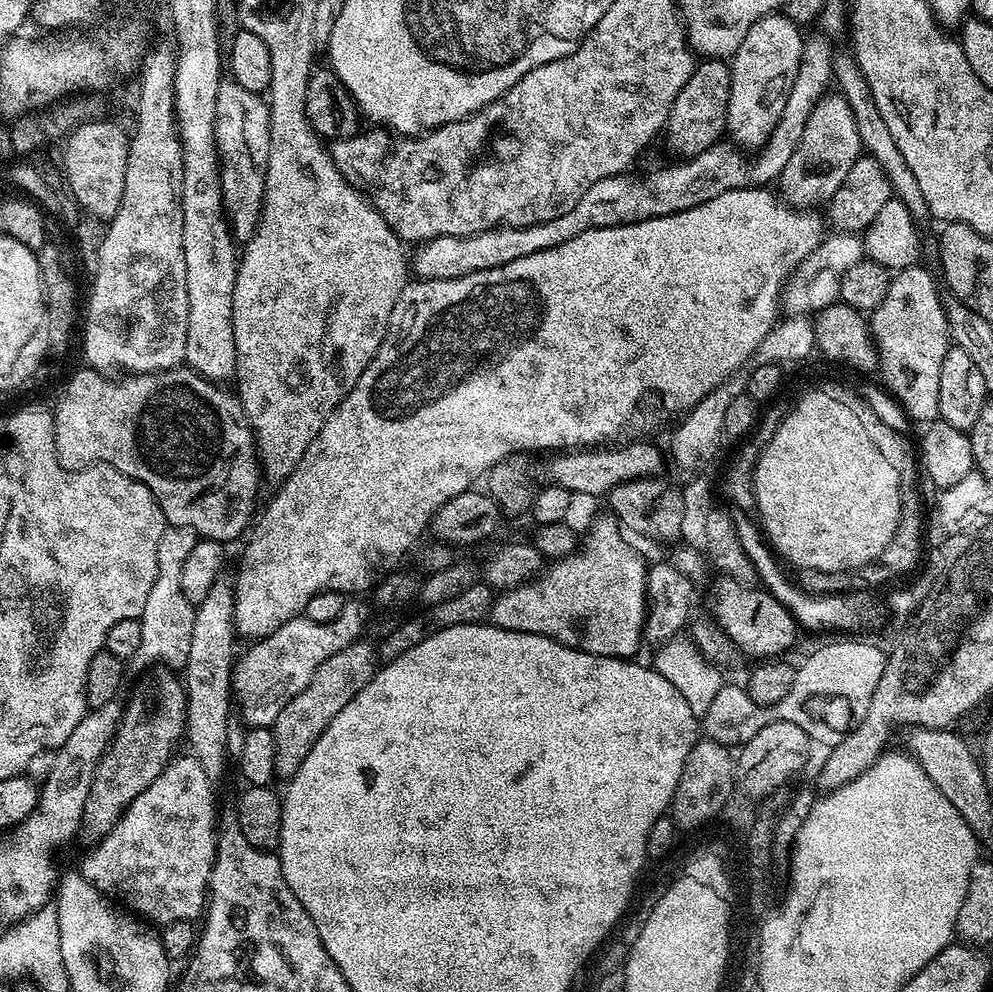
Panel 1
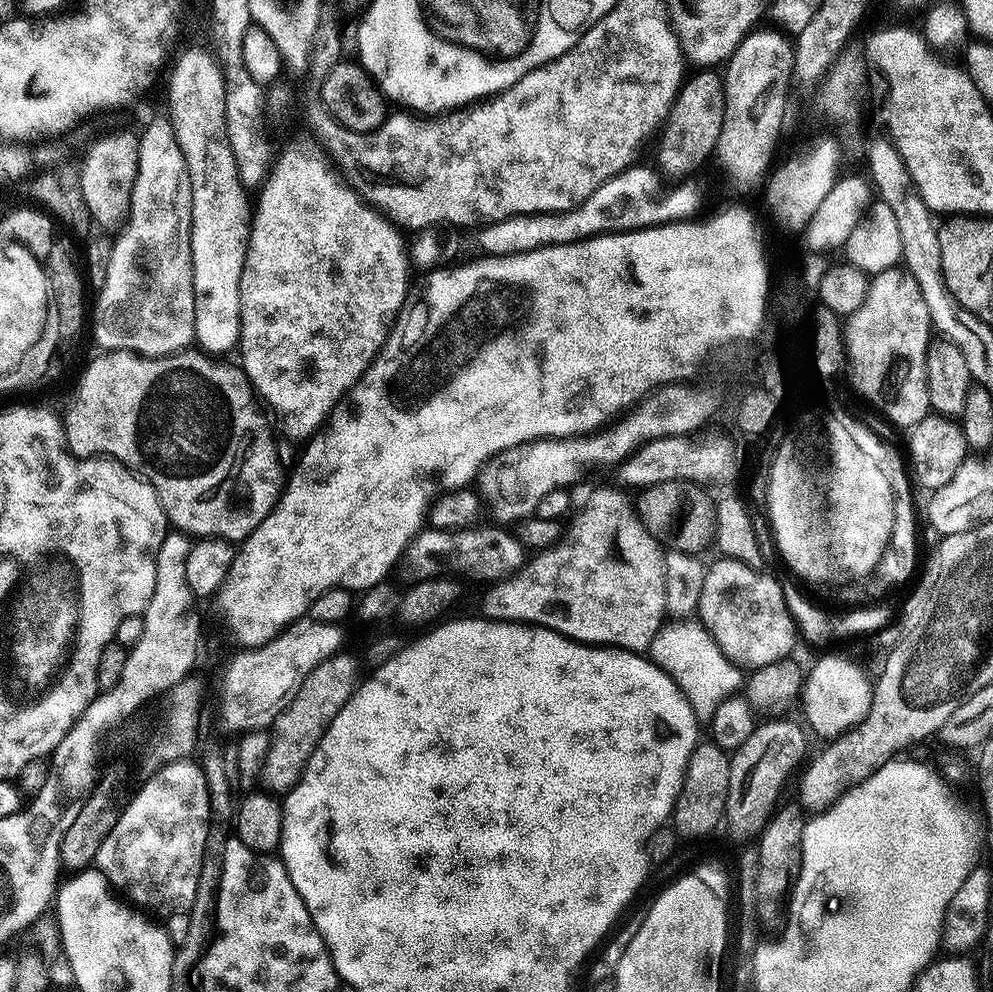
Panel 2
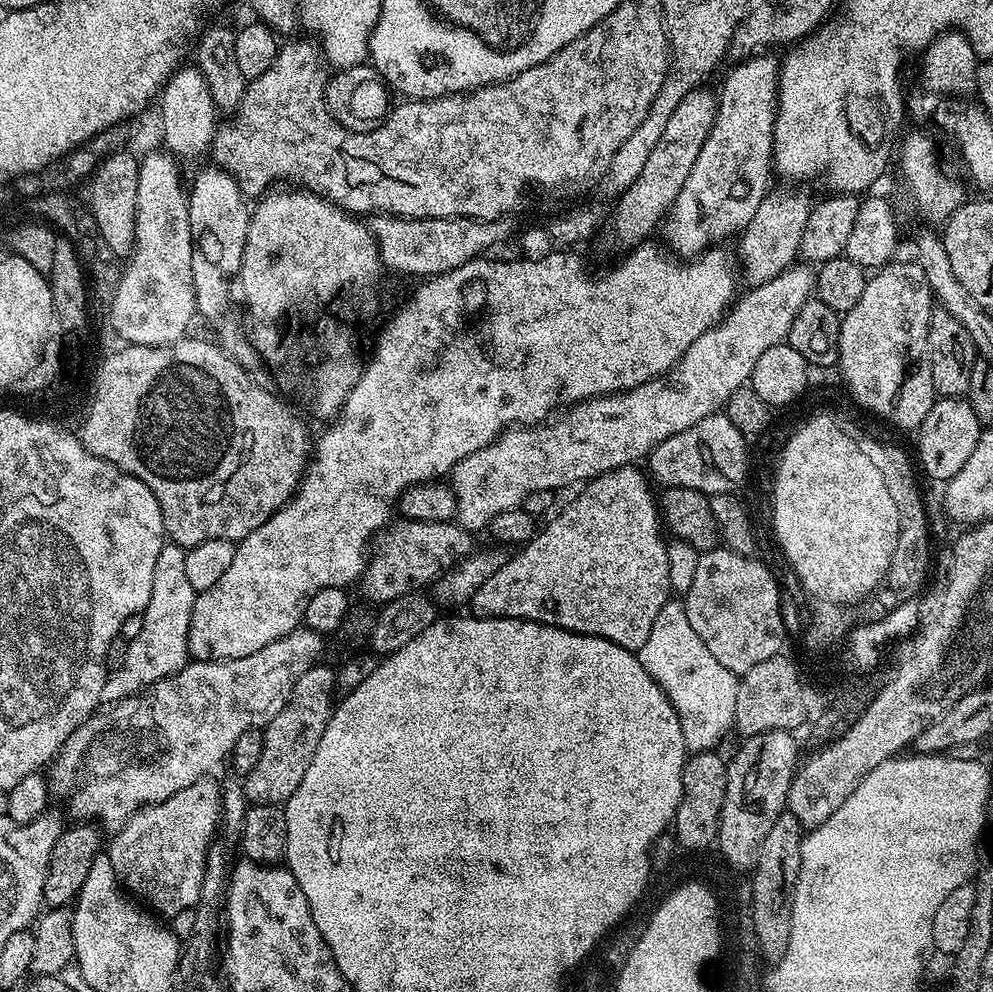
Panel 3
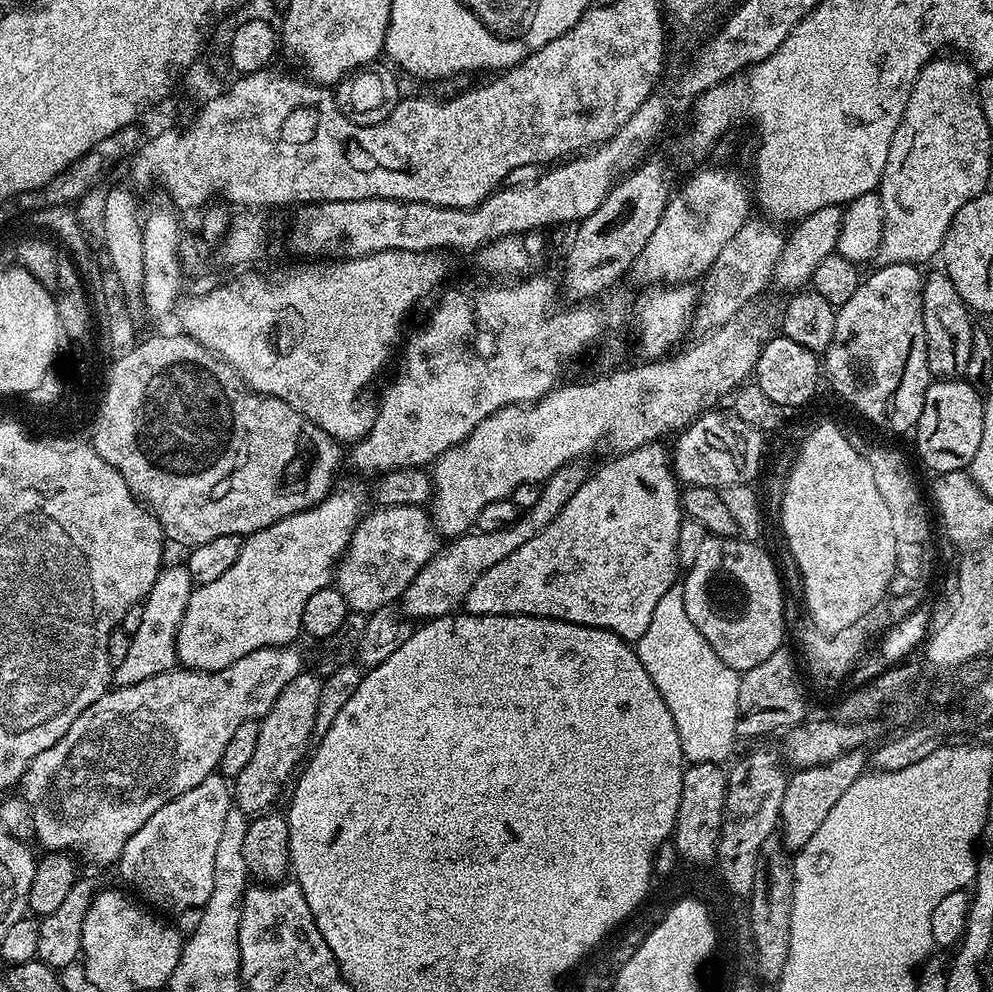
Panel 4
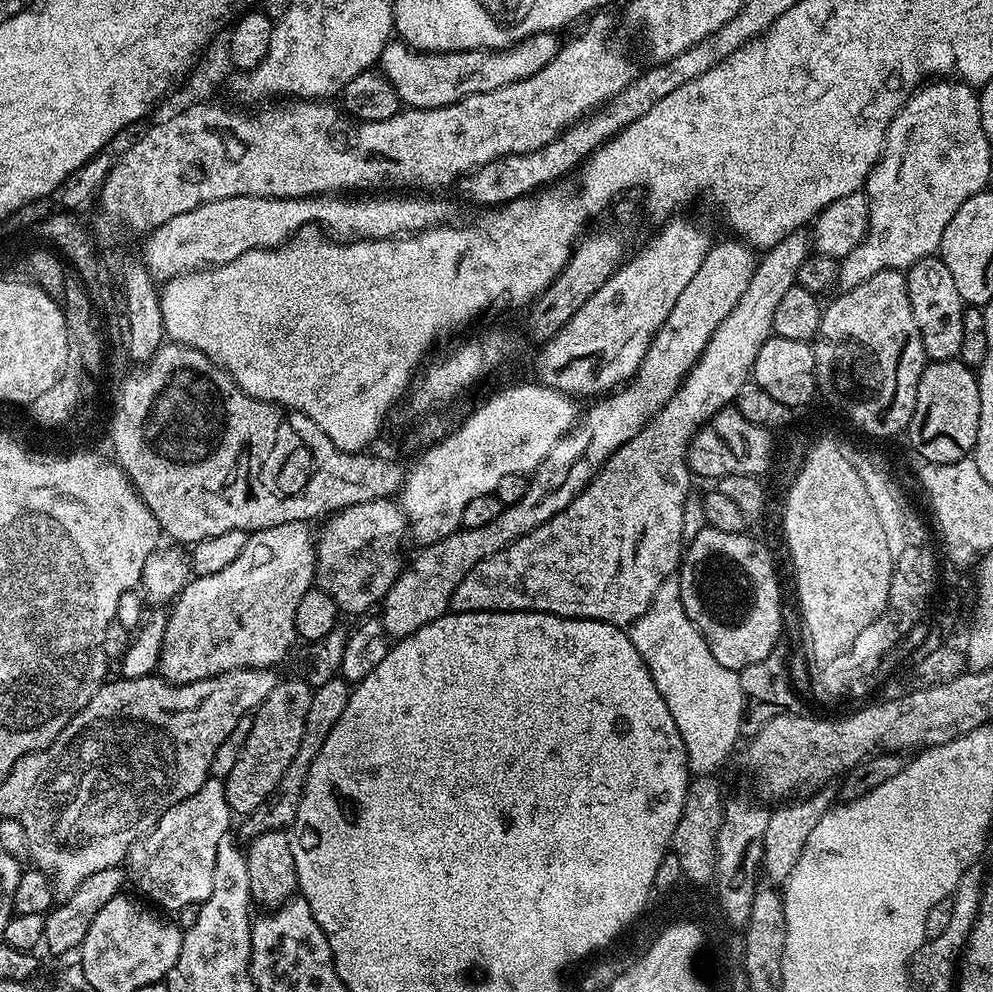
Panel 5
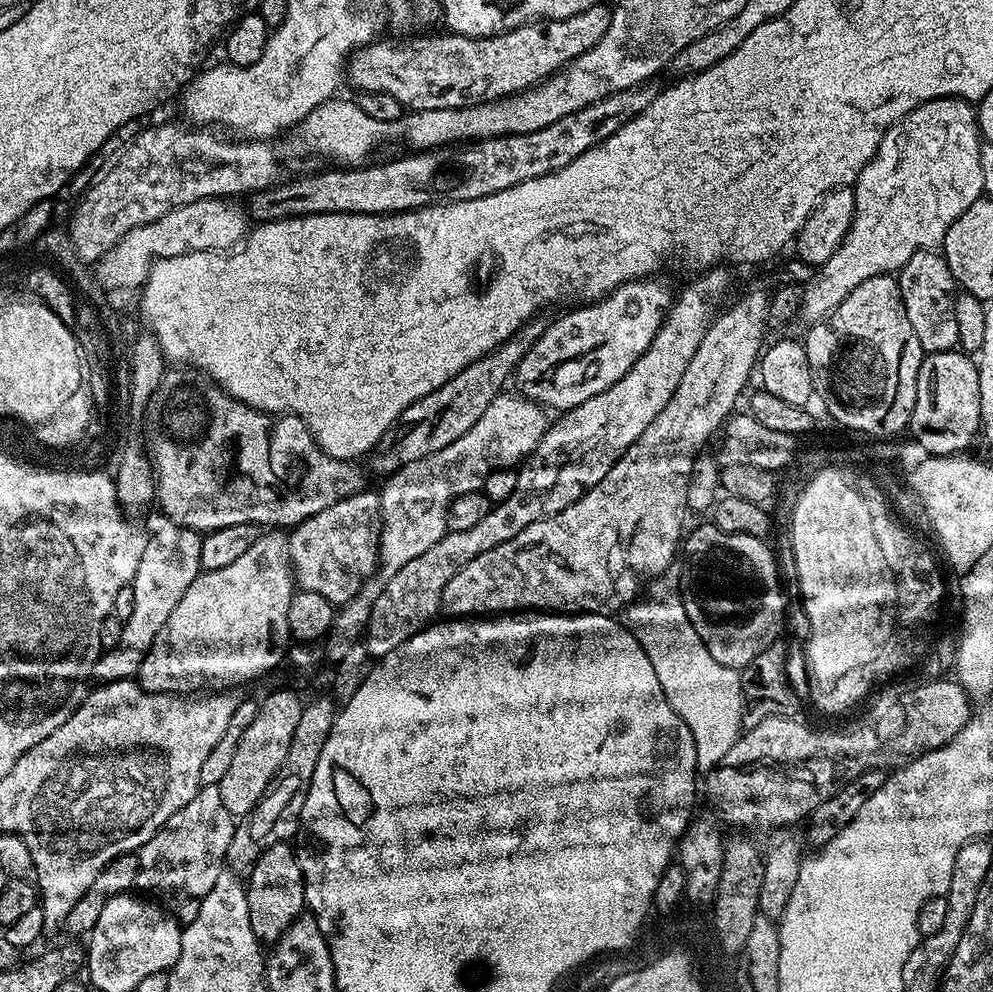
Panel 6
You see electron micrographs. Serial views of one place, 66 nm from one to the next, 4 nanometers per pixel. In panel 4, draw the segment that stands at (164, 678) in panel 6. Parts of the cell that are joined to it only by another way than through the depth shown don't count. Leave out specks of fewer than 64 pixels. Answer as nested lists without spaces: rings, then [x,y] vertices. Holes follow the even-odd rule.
[[[342,488],[333,490],[312,508],[290,514],[261,532],[252,533],[244,540],[238,562],[222,578],[193,587],[176,635],[176,659],[183,667],[195,672],[217,672],[238,662],[238,658],[246,658],[246,654],[254,654],[254,650],[282,648],[301,635],[302,610],[307,600],[317,590],[333,583],[334,569],[352,541],[352,532],[362,515],[359,494]]]

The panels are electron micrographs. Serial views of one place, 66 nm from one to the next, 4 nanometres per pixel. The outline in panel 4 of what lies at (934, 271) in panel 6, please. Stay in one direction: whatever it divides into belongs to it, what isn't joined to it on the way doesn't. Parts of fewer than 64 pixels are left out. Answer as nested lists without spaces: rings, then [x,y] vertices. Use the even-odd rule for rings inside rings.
[[[947,272],[927,273],[922,286],[922,326],[926,330],[926,362],[929,373],[940,378],[952,378],[957,373],[964,374],[970,357],[973,313],[954,290]]]

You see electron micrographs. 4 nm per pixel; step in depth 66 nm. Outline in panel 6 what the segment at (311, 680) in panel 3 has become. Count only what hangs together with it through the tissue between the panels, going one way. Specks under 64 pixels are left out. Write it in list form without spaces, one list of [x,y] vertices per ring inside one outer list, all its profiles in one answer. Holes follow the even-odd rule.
[[[291,687],[280,688],[272,692],[256,705],[254,722],[246,726],[246,734],[238,742],[238,750],[234,750],[234,759],[226,769],[226,775],[219,782],[222,794],[222,806],[230,810],[234,818],[244,817],[263,799],[273,785],[280,768],[286,762],[290,742],[293,741],[294,730],[301,719],[305,701]]]

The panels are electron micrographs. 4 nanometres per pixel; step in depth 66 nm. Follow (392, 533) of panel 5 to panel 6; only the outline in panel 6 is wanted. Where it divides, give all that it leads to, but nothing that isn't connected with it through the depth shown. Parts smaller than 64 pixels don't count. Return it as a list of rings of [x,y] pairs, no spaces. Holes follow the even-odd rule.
[[[365,490],[318,510],[287,533],[294,580],[303,591],[322,594],[334,606],[350,602],[380,563],[380,494]]]

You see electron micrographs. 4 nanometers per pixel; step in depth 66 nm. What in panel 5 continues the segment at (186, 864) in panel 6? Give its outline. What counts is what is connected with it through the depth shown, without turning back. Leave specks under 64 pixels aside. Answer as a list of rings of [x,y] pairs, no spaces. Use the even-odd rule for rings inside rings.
[[[209,778],[190,798],[179,800],[141,840],[134,842],[126,857],[126,876],[140,892],[164,908],[178,910],[187,904],[203,904],[214,890],[214,858],[218,842],[233,827],[234,813],[226,802],[223,779]]]

